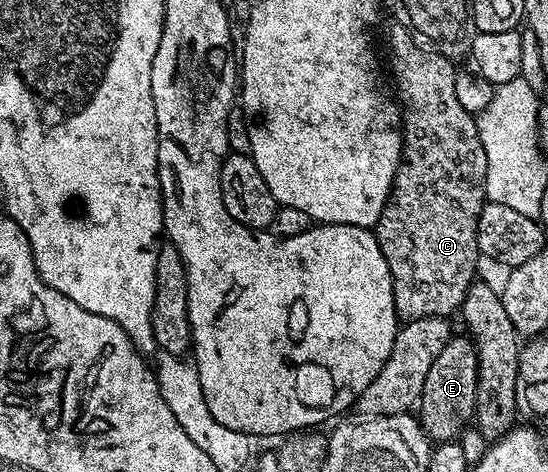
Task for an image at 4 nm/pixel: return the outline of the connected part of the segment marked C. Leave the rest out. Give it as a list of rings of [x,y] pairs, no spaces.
[[[393,26],[390,30],[389,44],[393,47],[393,80],[397,83],[395,96],[403,105],[401,164],[383,206],[383,214],[375,226],[375,235],[393,275],[398,317],[405,322],[432,316],[449,318],[452,312],[454,315],[460,309],[467,290],[478,275],[477,223],[481,207],[487,203],[487,154],[483,154],[483,142],[479,138],[474,113],[465,109],[457,93],[458,65],[443,54],[419,47],[411,34],[400,26]]]

